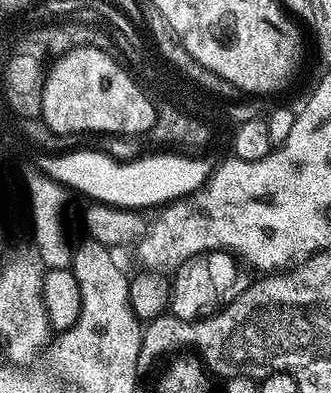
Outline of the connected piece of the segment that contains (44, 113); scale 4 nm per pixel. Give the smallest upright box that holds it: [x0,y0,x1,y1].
[41,47,152,135]

